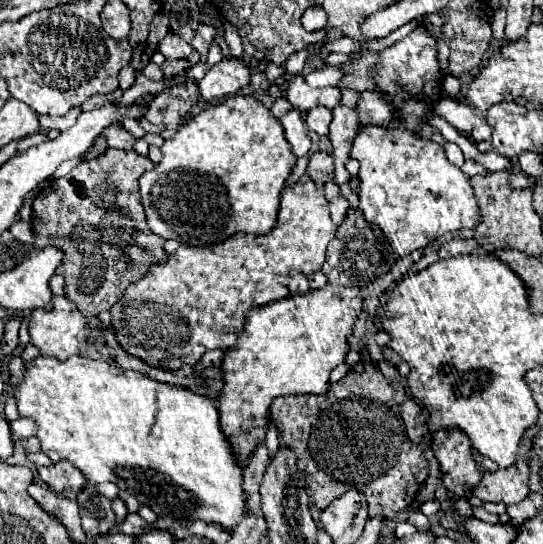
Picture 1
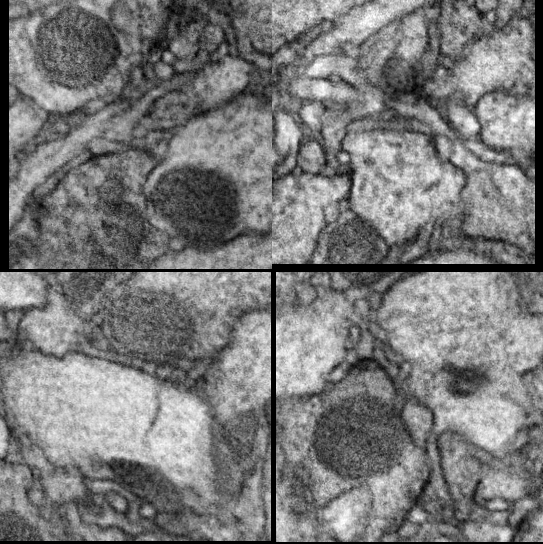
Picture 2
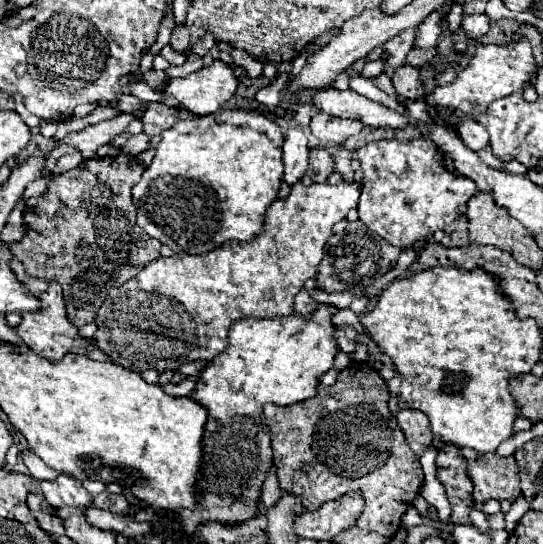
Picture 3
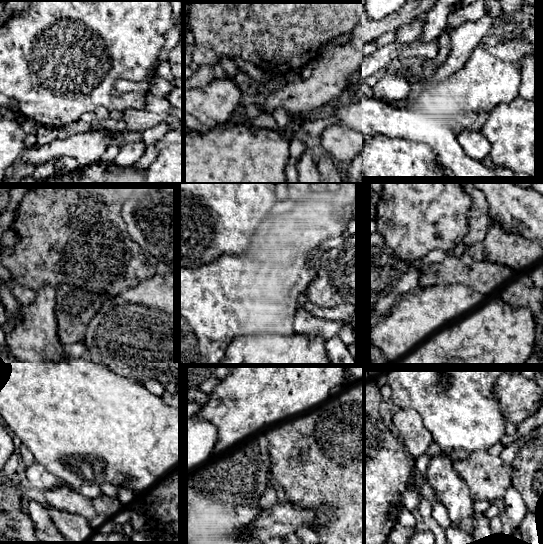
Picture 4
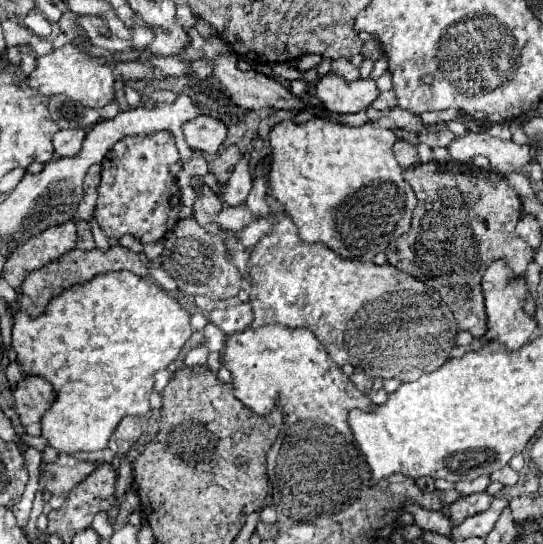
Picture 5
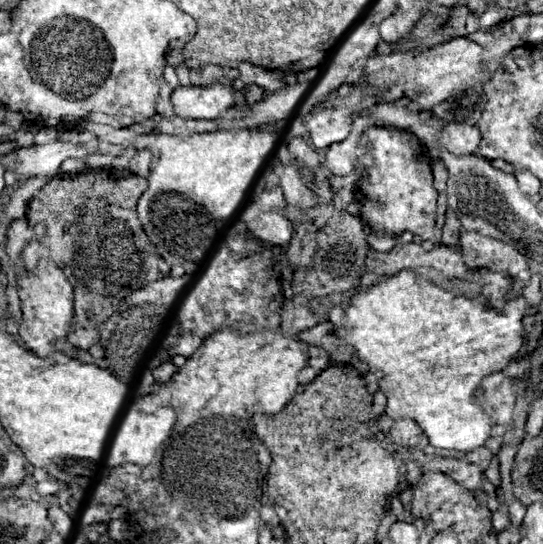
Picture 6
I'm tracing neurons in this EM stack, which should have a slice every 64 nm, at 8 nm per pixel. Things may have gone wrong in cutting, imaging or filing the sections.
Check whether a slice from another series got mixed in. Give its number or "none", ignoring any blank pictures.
none

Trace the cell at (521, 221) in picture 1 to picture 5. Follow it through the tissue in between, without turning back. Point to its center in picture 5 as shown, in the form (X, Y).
(32, 255)

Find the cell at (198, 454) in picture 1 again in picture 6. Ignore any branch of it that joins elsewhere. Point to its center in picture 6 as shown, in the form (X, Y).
(73, 420)

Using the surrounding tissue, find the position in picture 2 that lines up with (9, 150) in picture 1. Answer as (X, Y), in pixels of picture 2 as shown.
(18, 146)

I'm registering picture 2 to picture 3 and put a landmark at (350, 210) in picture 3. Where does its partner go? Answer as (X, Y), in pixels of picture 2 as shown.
(341, 202)

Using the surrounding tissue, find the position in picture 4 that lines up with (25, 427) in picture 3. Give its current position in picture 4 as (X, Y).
(26, 429)

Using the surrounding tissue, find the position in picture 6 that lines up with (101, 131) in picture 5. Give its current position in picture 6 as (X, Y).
(431, 125)

